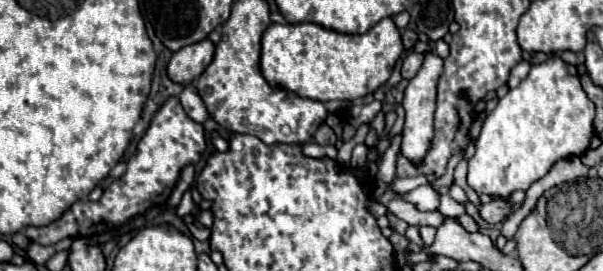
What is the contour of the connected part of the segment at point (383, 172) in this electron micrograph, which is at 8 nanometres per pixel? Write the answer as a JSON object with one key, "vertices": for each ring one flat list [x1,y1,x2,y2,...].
{"vertices":[[395,134,391,140,389,150,383,156,383,162,379,166,379,180,383,182,391,182,395,178,395,158,397,158,397,150,401,148,401,134]]}

